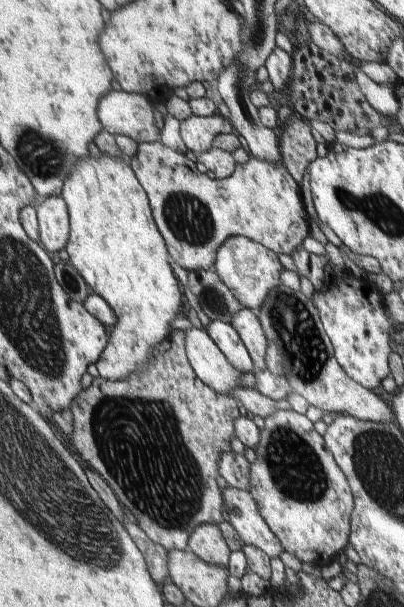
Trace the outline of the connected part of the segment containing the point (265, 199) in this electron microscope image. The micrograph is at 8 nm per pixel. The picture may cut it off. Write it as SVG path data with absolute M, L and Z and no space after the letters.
M160 140L140 142L130 164L149 195L171 257L187 271L214 270L216 255L230 237L246 236L290 256L309 235L300 184L283 163L274 165L250 156L247 163L236 163L234 175L212 179L196 170L190 154L178 153Z

